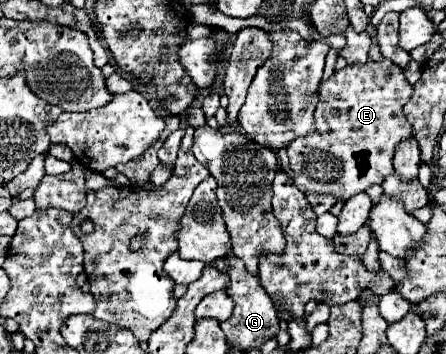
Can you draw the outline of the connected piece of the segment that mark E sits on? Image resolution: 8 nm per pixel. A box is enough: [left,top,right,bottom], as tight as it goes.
[287,58,413,200]

